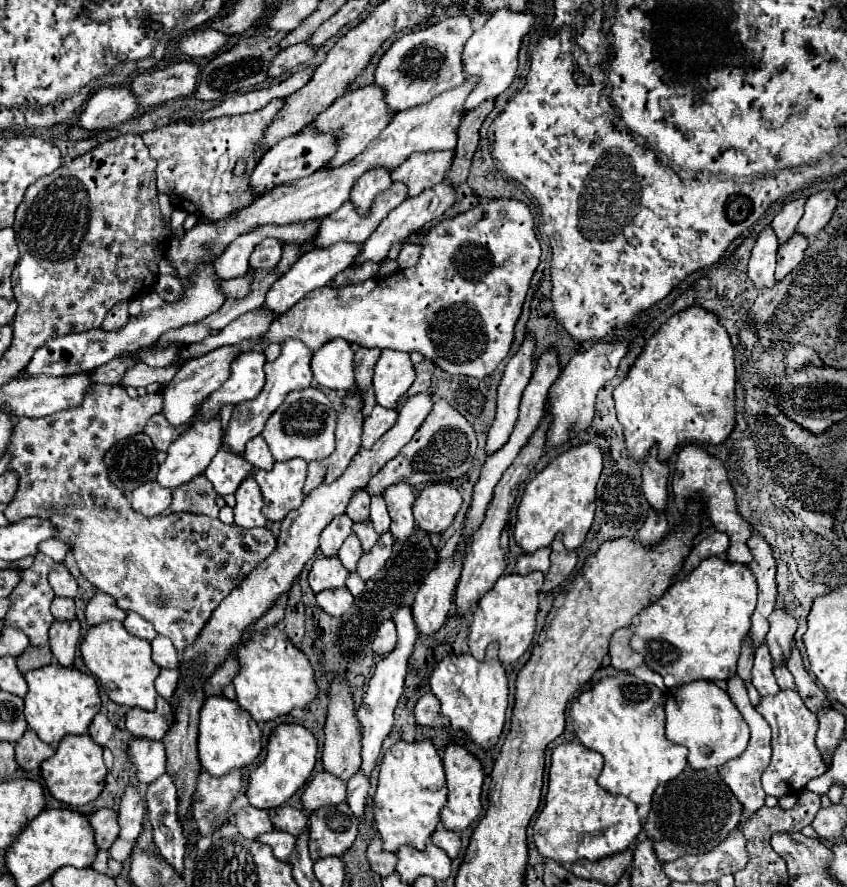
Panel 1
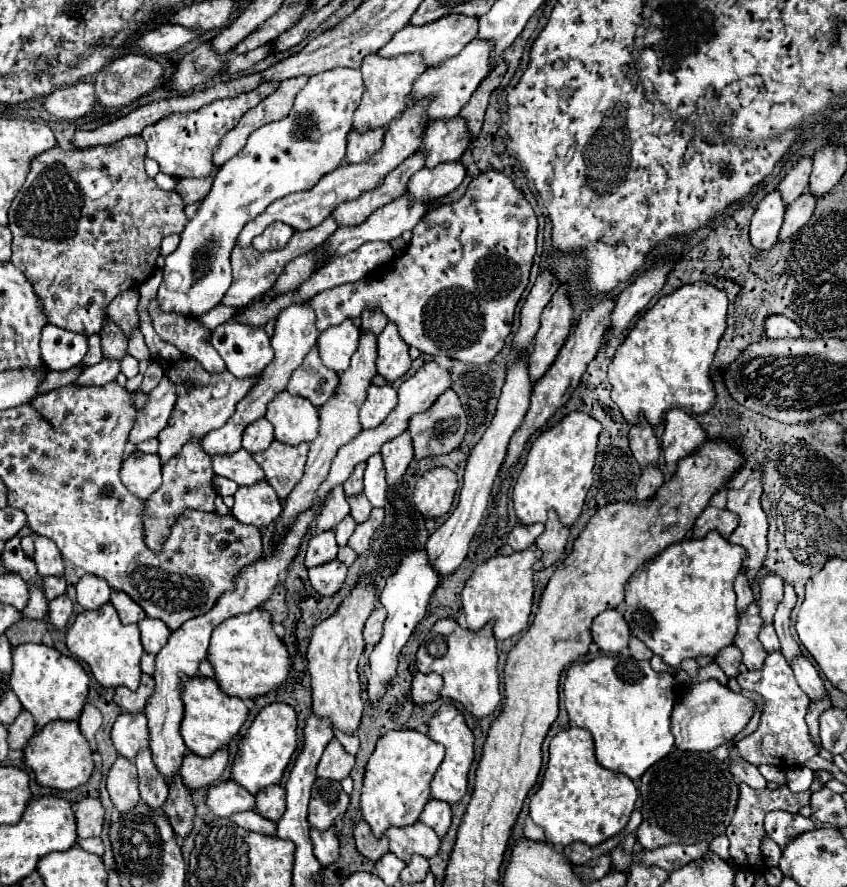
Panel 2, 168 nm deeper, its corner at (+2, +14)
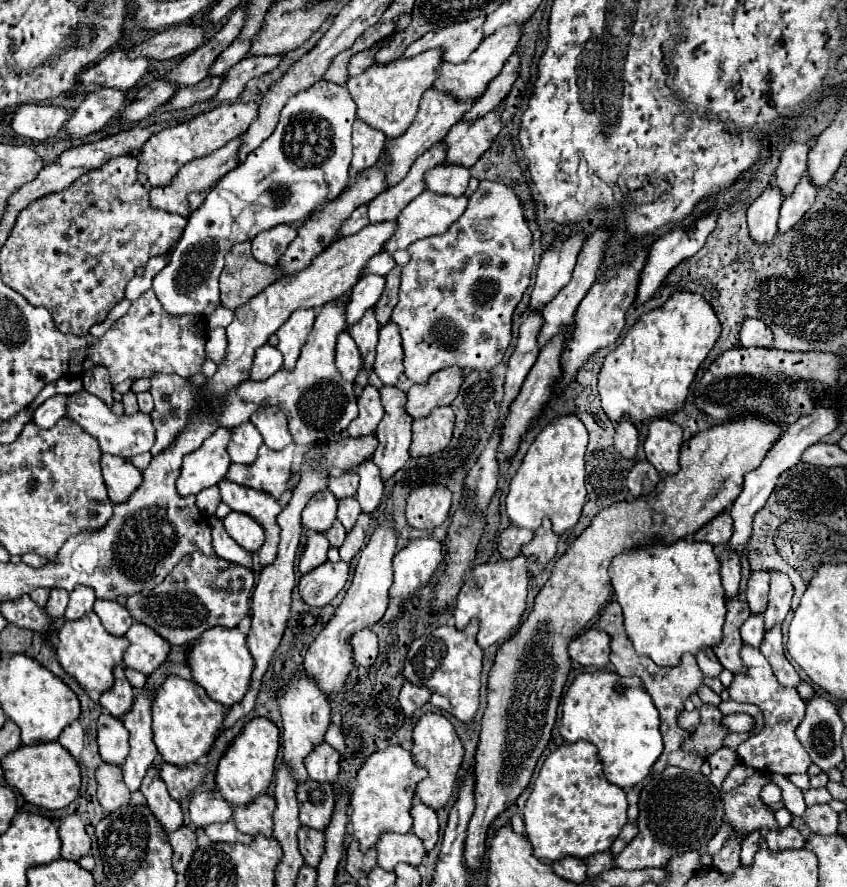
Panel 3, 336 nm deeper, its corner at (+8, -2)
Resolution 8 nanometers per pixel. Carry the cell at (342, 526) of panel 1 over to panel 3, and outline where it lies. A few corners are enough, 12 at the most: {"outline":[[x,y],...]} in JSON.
{"outline":[[329,488],[309,500],[303,528],[323,534],[335,522],[337,498]]}

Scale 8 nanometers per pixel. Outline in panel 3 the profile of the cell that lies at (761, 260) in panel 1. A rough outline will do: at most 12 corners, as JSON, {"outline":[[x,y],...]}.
{"outline":[[769,186],[747,210],[749,236],[771,244],[783,196]]}

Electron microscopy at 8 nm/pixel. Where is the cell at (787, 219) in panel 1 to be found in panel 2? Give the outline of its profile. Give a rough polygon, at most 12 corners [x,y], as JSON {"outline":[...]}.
{"outline":[[801,156],[781,180],[779,192],[791,204],[809,186],[811,156]]}

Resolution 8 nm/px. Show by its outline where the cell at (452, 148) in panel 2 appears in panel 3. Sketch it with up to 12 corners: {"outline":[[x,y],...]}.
{"outline":[[499,108],[457,122],[445,162],[471,168],[501,130]]}

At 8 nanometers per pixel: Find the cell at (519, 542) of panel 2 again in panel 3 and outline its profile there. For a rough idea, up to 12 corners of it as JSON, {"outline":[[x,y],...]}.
{"outline":[[509,526],[499,536],[499,552],[507,560],[531,542],[531,530]]}

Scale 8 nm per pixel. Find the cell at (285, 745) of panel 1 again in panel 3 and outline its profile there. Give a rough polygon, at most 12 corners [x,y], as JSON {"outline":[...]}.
{"outline":[[253,718],[217,766],[231,806],[265,794],[275,776],[279,728]]}

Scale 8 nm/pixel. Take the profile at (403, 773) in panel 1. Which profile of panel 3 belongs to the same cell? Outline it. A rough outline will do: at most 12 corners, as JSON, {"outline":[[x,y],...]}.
{"outline":[[401,746],[357,772],[351,826],[361,850],[407,834],[427,770]]}

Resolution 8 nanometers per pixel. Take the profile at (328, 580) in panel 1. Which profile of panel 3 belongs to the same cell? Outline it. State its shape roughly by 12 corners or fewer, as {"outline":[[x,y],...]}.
{"outline":[[309,534],[299,558],[299,572],[307,574],[327,562],[325,534]]}

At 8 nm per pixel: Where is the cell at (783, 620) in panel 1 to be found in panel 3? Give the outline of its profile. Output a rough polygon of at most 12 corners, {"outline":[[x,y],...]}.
{"outline":[[751,572],[745,592],[751,612],[767,610],[769,572]]}

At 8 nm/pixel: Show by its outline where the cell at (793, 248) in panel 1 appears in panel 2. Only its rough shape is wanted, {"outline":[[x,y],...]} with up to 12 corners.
{"outline":[[805,190],[785,210],[779,240],[801,228],[815,208],[815,196]]}

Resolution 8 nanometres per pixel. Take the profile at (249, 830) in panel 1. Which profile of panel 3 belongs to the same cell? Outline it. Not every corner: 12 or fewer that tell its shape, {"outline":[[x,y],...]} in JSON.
{"outline":[[213,792],[191,798],[195,826],[233,820],[233,806]]}

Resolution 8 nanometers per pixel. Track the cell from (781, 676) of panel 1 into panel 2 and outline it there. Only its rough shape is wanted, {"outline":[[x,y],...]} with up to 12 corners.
{"outline":[[773,624],[761,626],[759,640],[767,650],[779,650]]}

